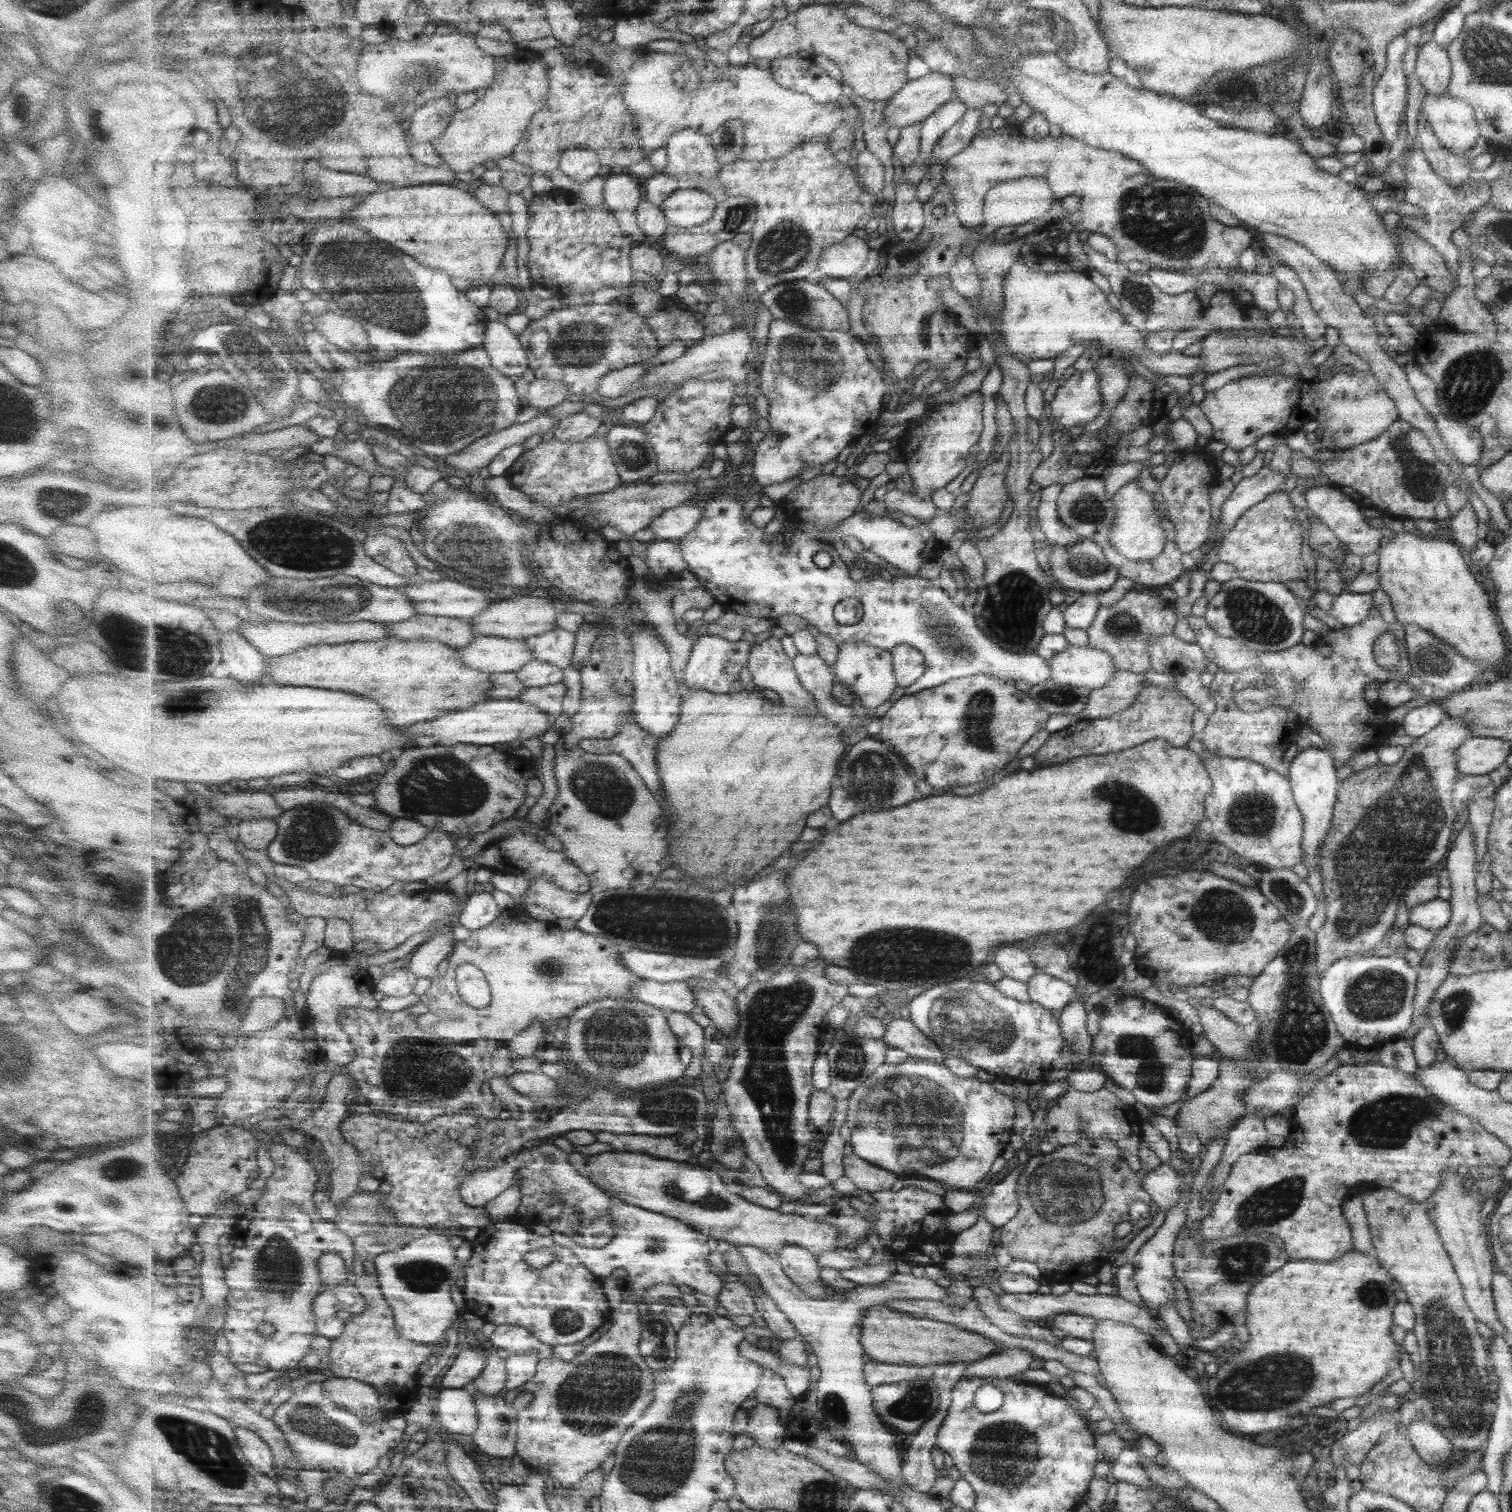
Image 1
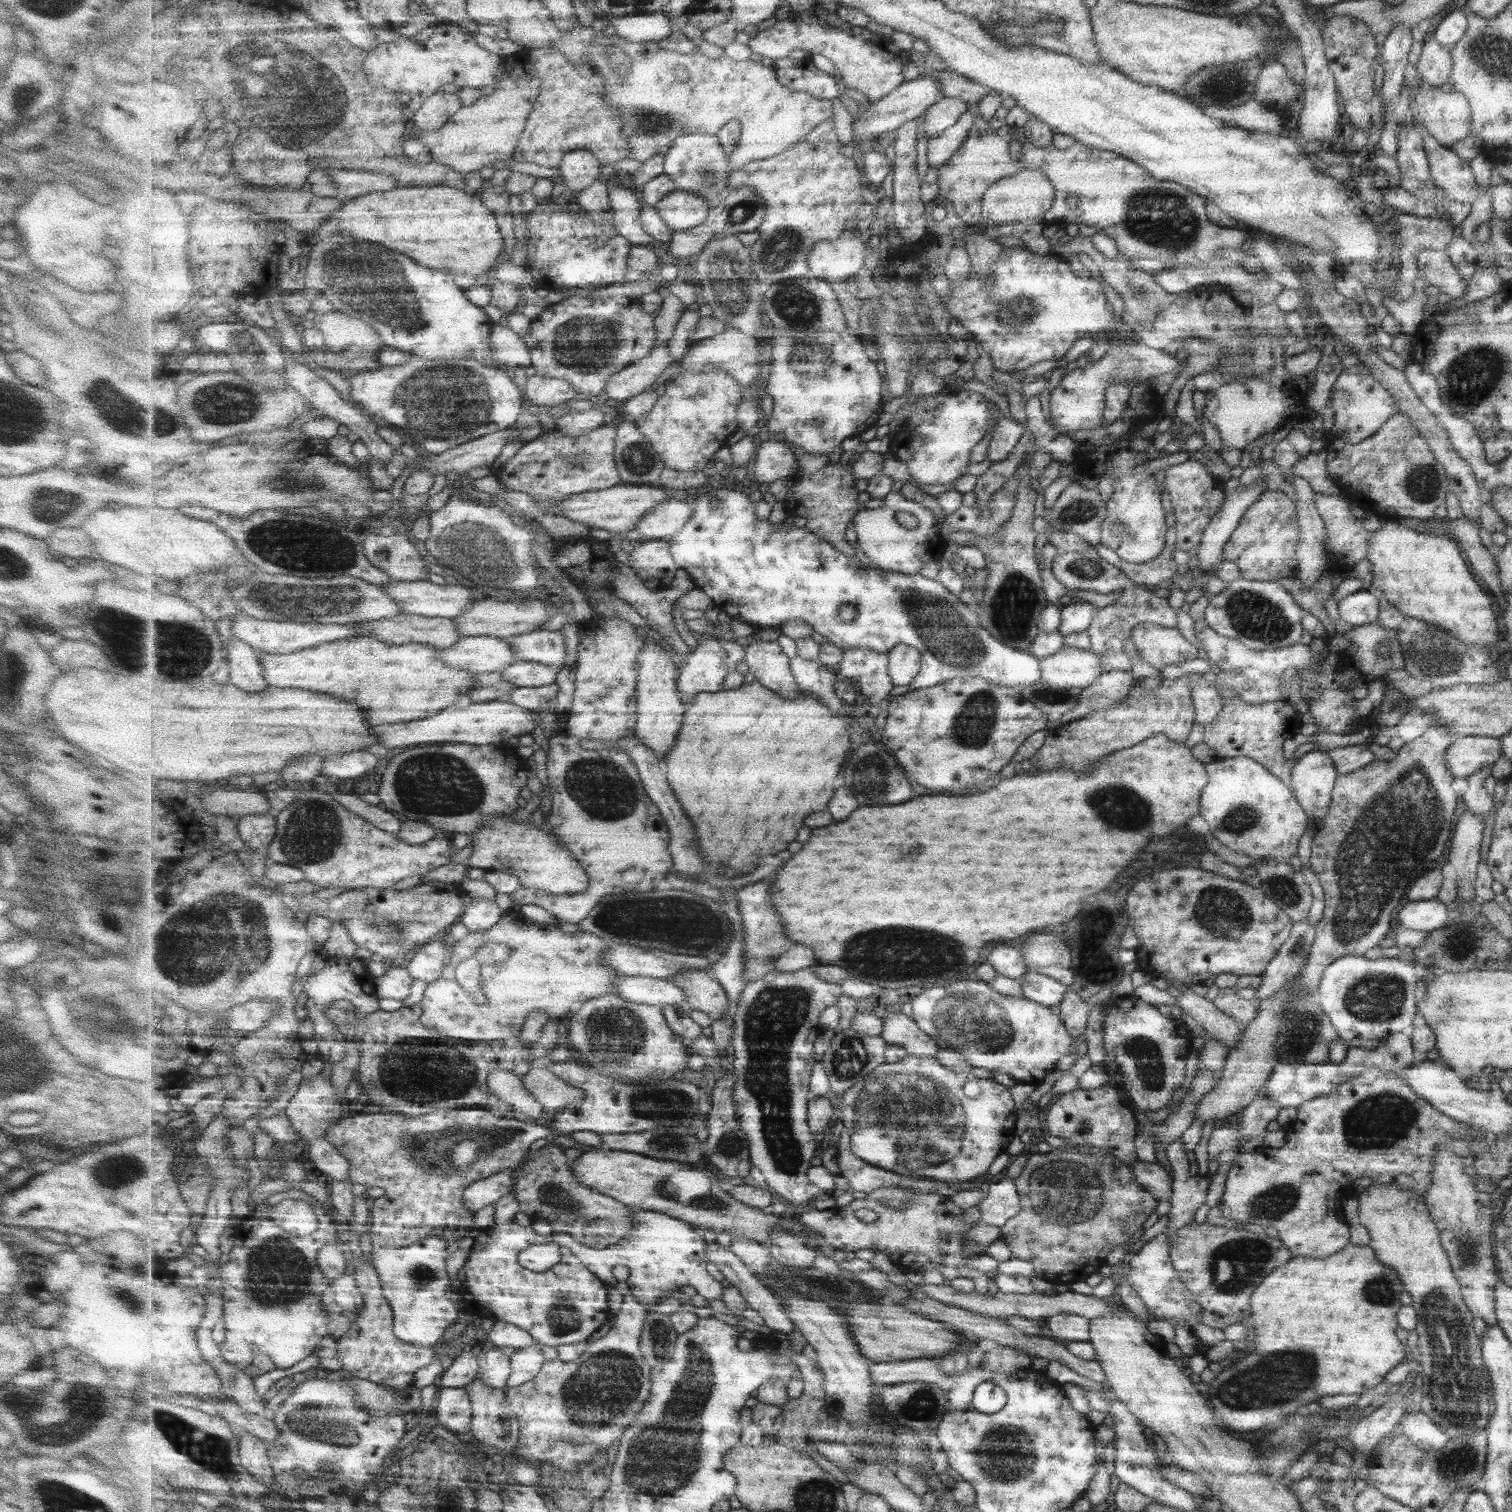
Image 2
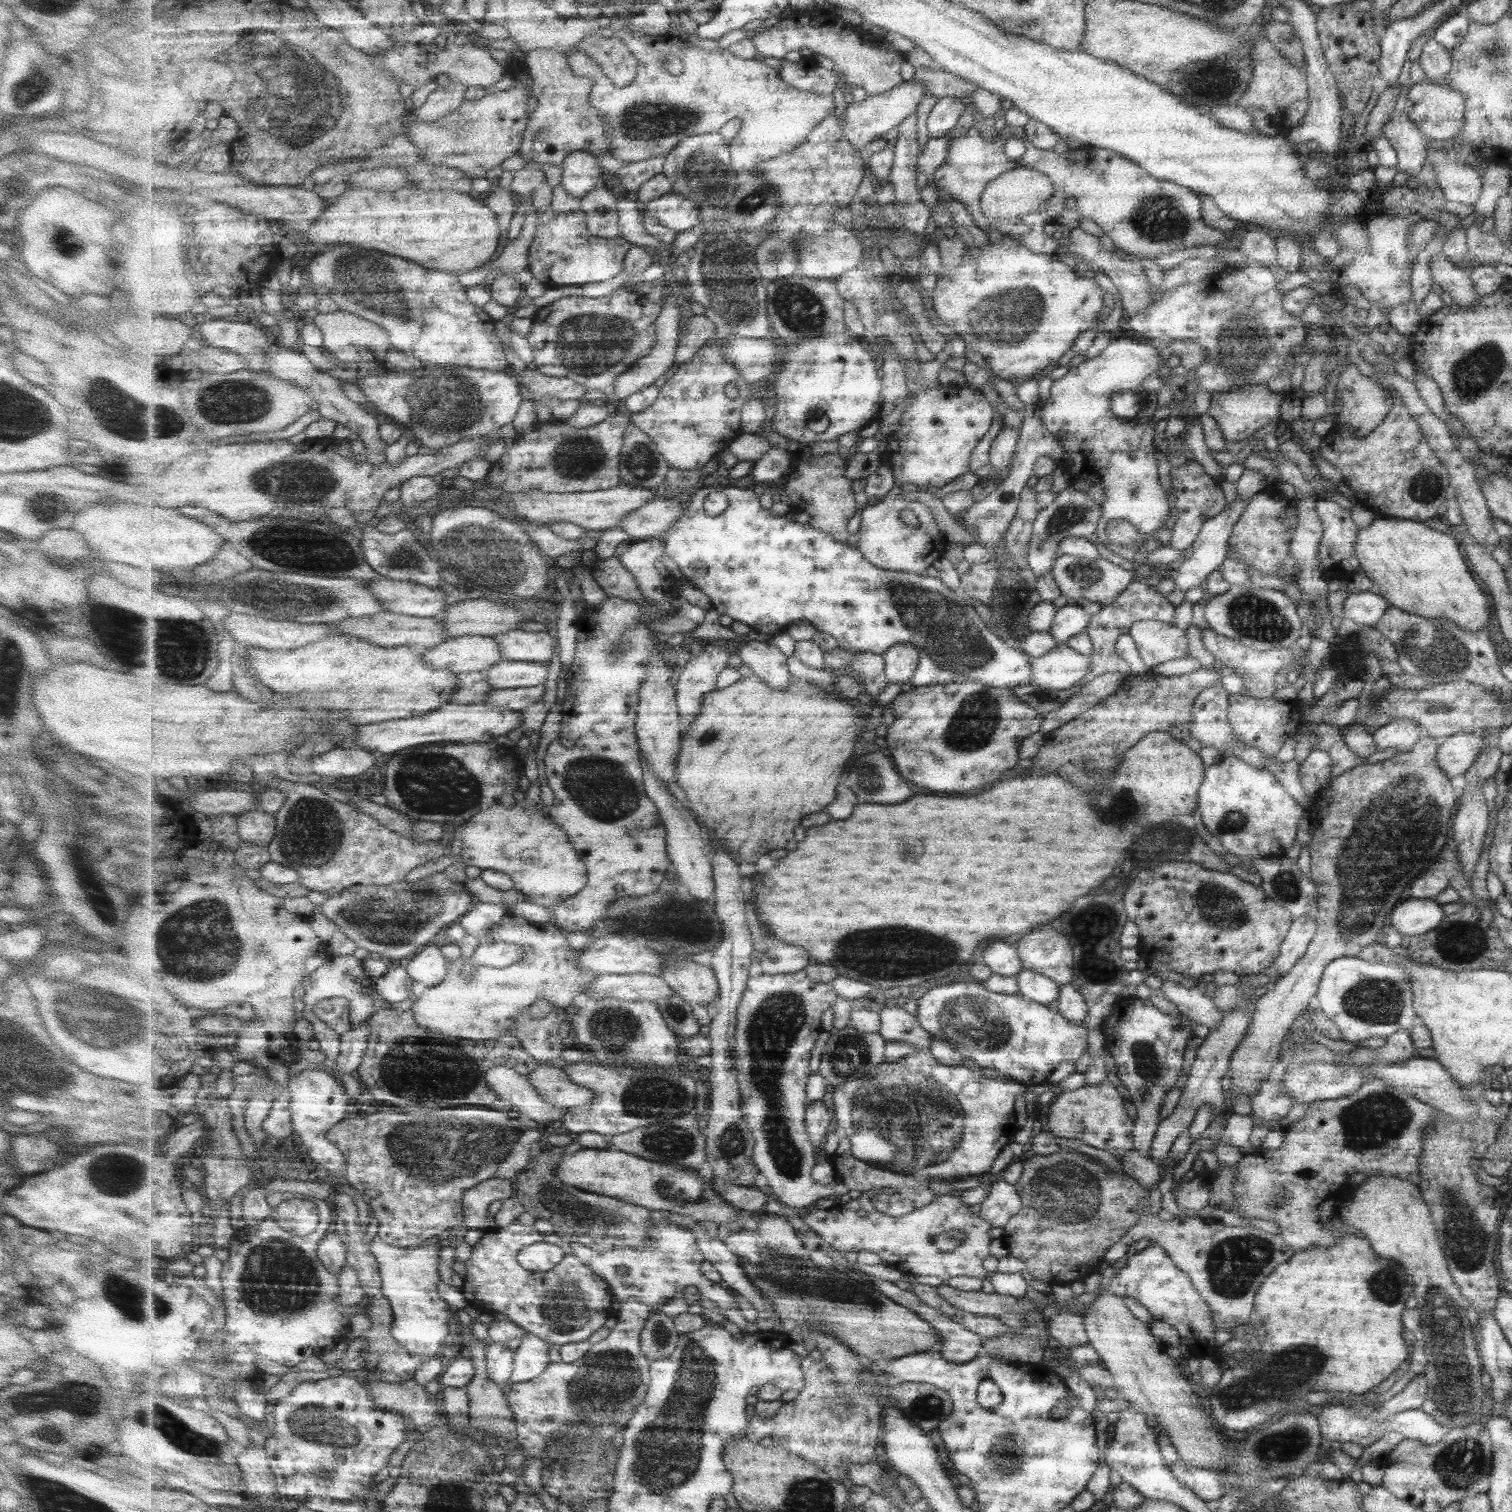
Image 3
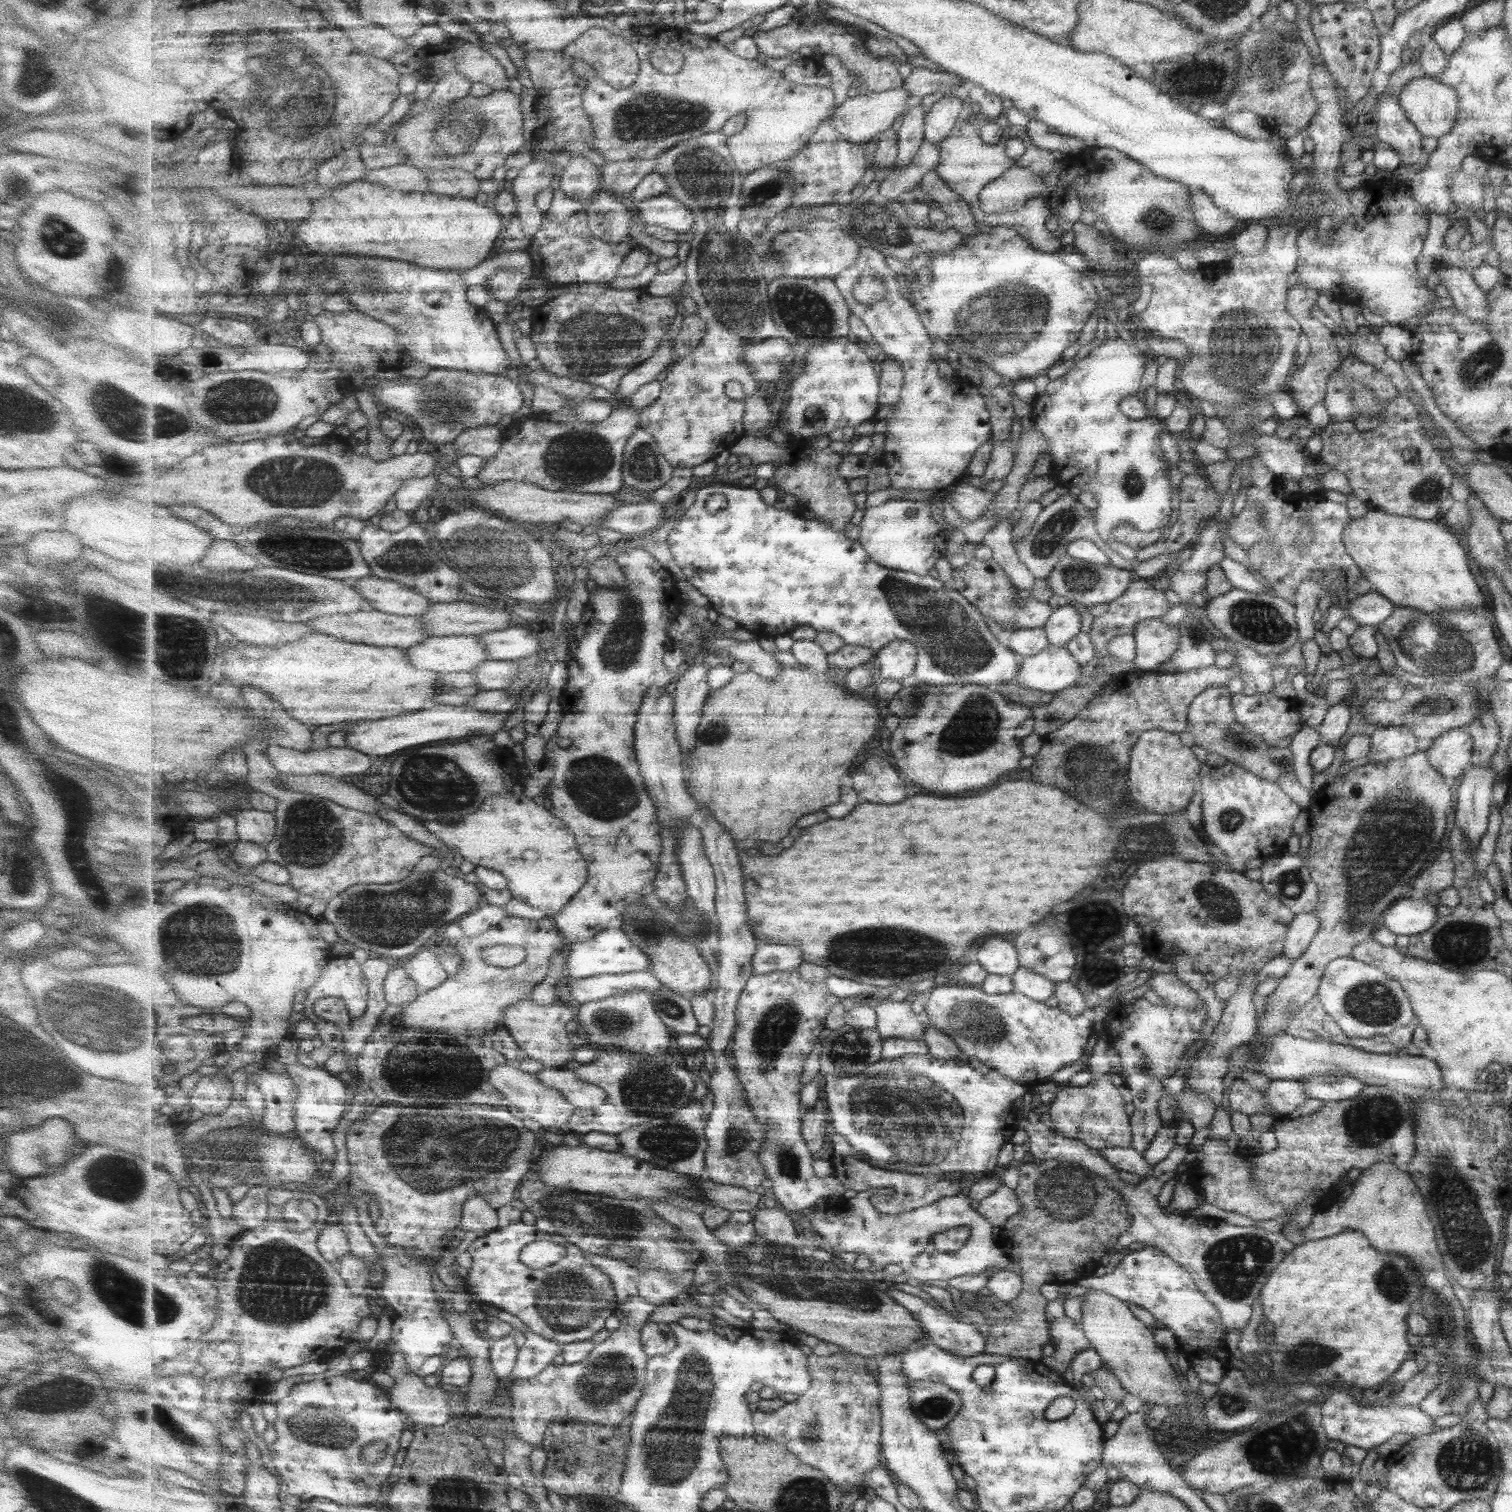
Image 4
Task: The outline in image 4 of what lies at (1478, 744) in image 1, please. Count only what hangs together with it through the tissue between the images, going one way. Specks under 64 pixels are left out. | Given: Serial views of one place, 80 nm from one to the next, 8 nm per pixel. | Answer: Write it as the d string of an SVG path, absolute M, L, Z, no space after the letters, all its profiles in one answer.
M1448 729L1432 739L1431 746L1425 750L1426 760L1451 787L1470 765L1471 749L1472 740L1465 730Z

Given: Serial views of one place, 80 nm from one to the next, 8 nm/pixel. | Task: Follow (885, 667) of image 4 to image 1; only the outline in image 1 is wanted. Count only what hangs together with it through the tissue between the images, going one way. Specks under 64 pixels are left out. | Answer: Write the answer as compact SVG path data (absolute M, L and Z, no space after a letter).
M897 645L891 650L898 686L906 689L924 676L926 657L911 645Z

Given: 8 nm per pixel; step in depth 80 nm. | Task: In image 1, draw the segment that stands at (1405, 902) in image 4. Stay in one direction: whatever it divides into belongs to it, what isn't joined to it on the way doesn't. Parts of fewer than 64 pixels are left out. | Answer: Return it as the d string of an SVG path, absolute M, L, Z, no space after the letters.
M1433 899L1411 907L1411 909L1407 909L1407 912L1409 925L1438 931L1449 921L1450 905L1448 901Z

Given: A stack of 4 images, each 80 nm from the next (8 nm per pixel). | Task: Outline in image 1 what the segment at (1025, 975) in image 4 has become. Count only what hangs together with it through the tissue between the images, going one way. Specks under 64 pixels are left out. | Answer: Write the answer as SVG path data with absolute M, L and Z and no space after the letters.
M1045 972L1036 974L1027 984L1032 1002L1039 1003L1047 1010L1059 1012L1070 1003L1070 1000L1077 997L1075 989L1070 984Z

